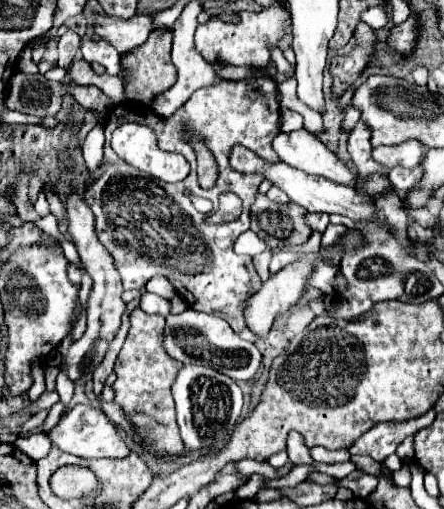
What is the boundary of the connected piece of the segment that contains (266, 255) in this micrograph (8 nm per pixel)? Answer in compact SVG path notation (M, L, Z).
M266 250L266 252L262 252L262 254L258 254L258 256L254 258L254 266L256 266L256 270L258 270L262 282L266 282L268 276L270 276L270 270L268 270L268 266L270 266L270 258L272 258L270 250Z

